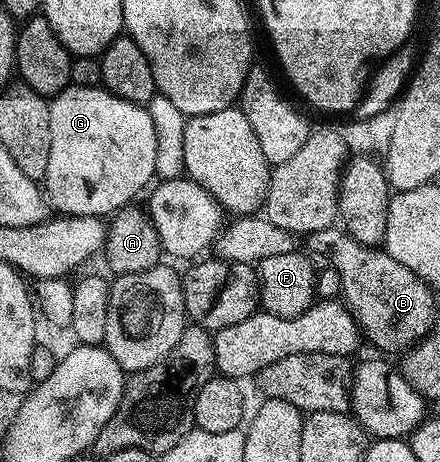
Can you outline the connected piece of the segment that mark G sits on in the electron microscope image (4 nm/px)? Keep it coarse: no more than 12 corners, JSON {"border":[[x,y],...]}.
{"border":[[73,84],[48,106],[42,189],[104,219],[153,184],[145,106]]}

